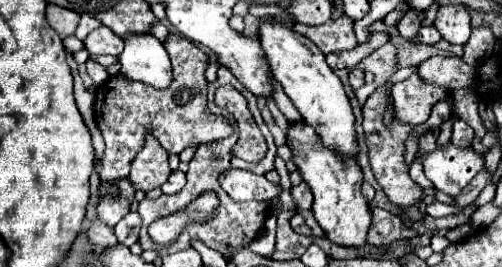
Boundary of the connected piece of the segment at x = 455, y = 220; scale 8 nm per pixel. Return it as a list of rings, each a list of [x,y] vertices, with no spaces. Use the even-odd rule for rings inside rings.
[[[471,204],[471,206],[467,206],[465,208],[465,212],[459,212],[459,214],[451,214],[451,216],[445,216],[445,218],[431,218],[431,216],[427,216],[425,218],[425,224],[431,228],[431,230],[451,230],[451,228],[457,228],[457,226],[461,226],[461,224],[467,224],[469,220],[471,220],[471,216],[473,216],[473,212],[477,210],[477,206],[475,204]]]

